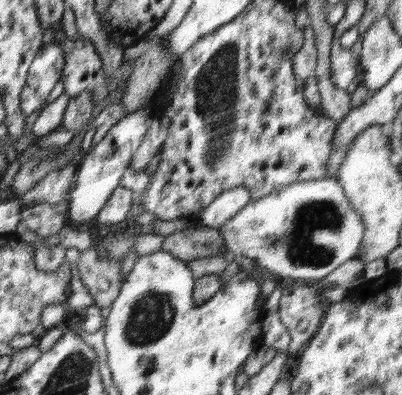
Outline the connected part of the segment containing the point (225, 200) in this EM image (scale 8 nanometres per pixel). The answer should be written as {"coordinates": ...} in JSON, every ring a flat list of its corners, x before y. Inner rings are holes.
{"coordinates":[[238,186,223,192,208,207,203,208,194,221,218,229,250,201,251,194,248,188]]}

